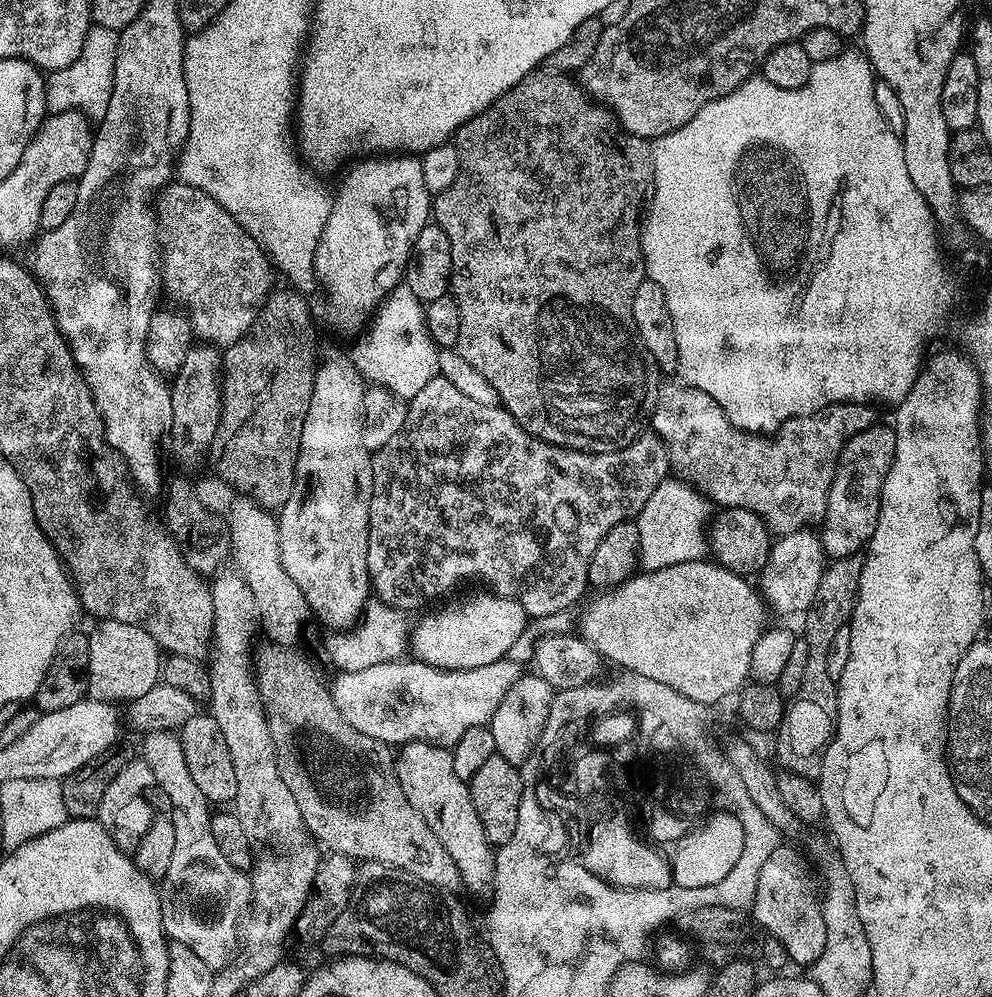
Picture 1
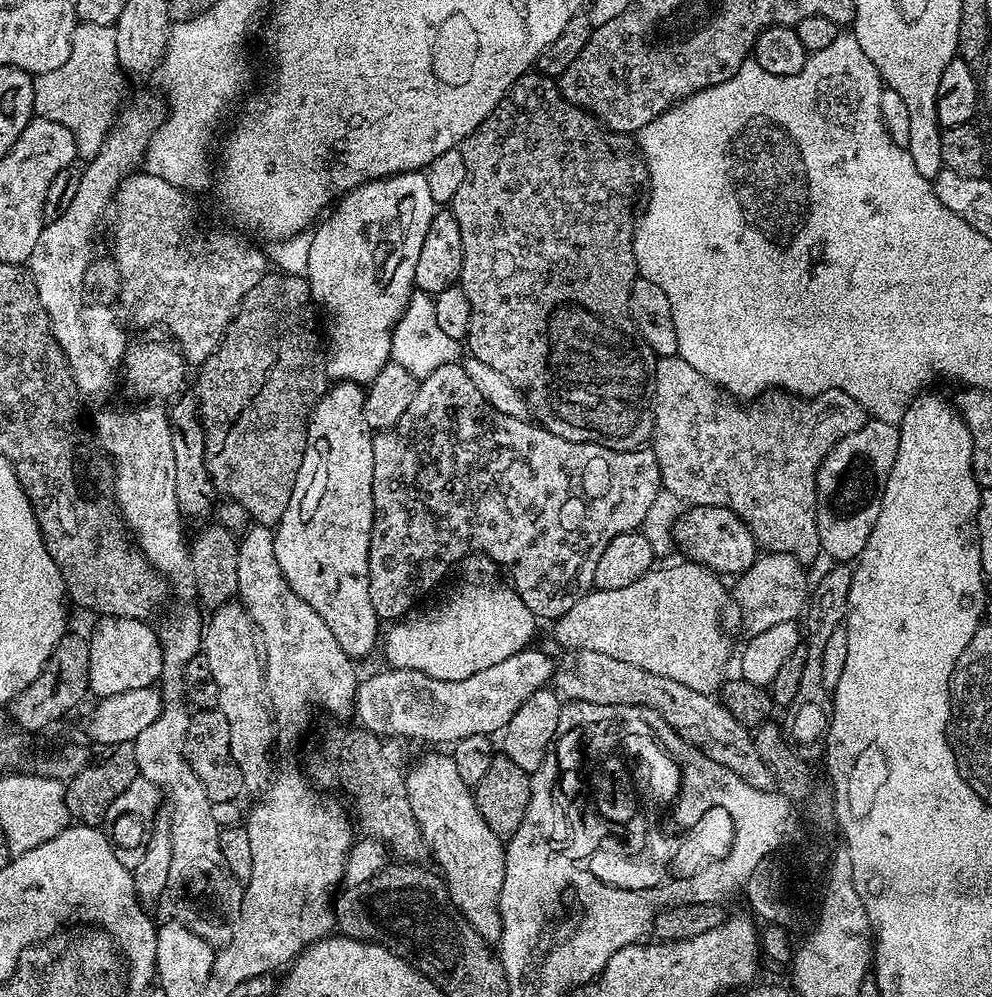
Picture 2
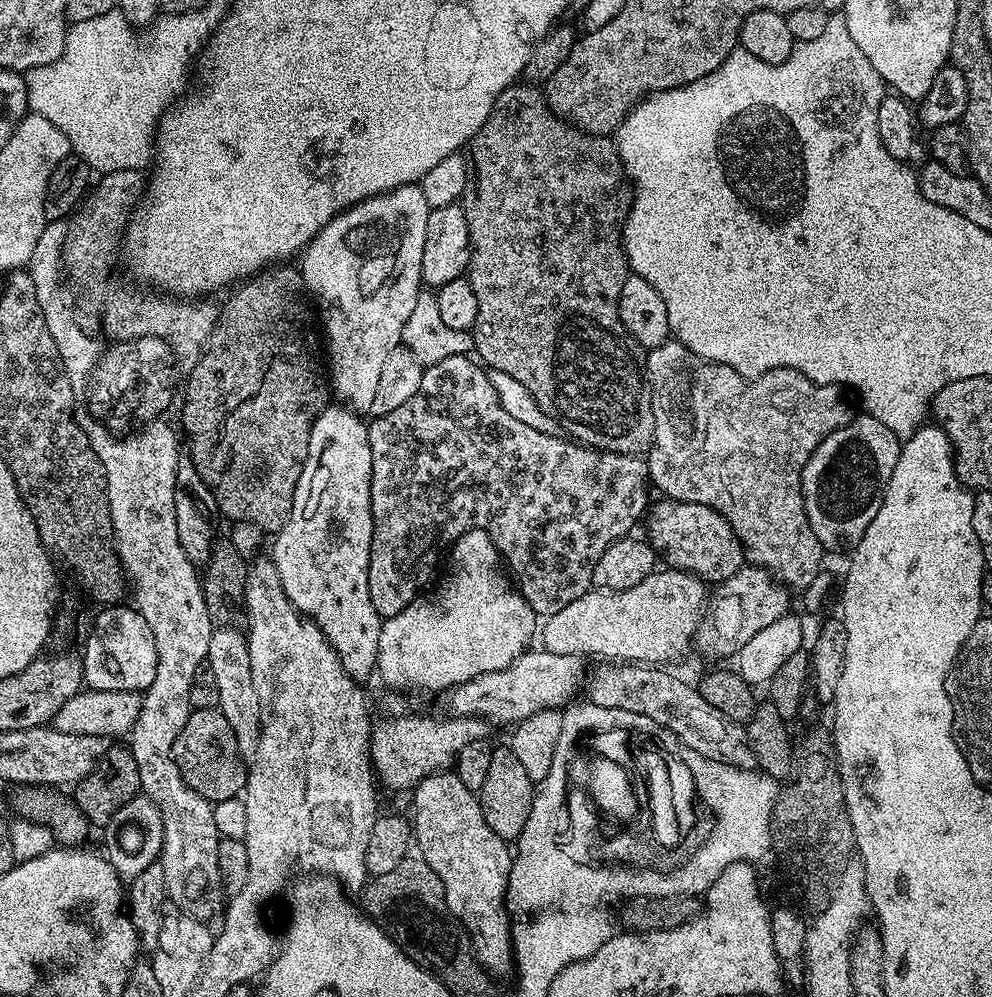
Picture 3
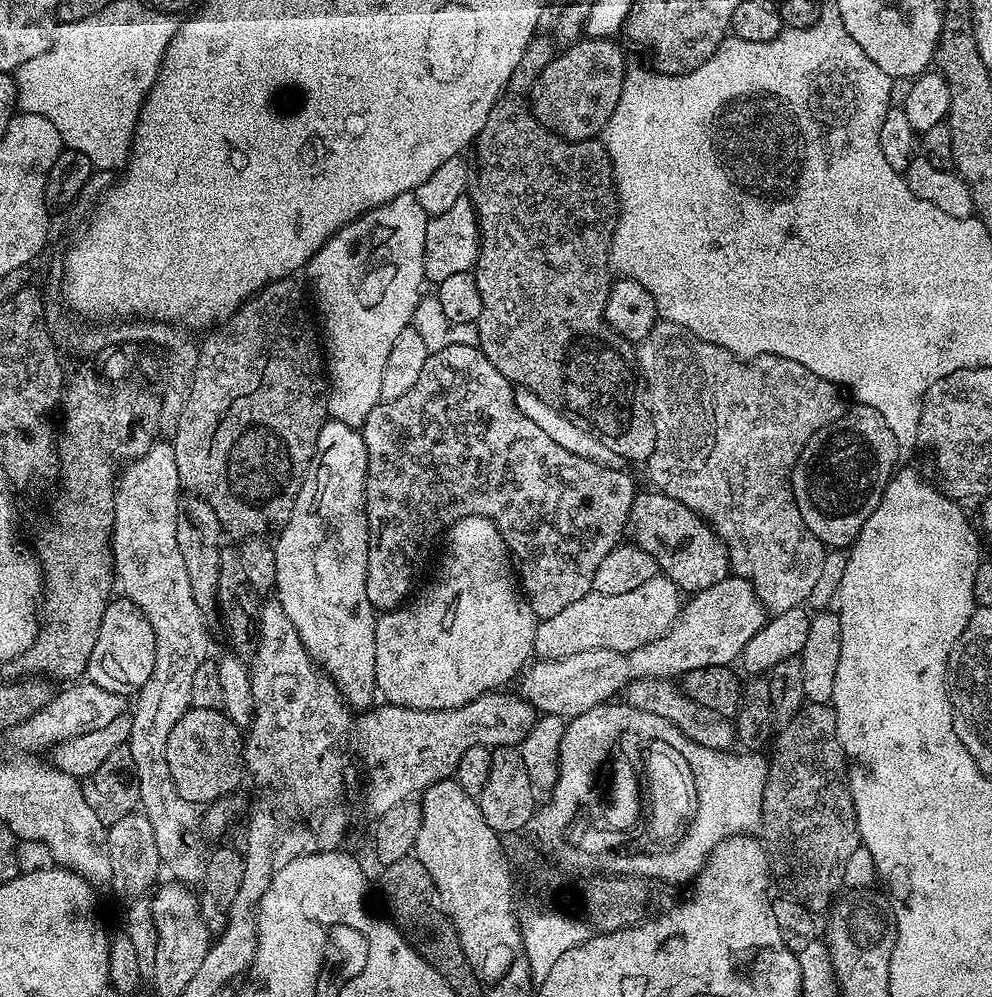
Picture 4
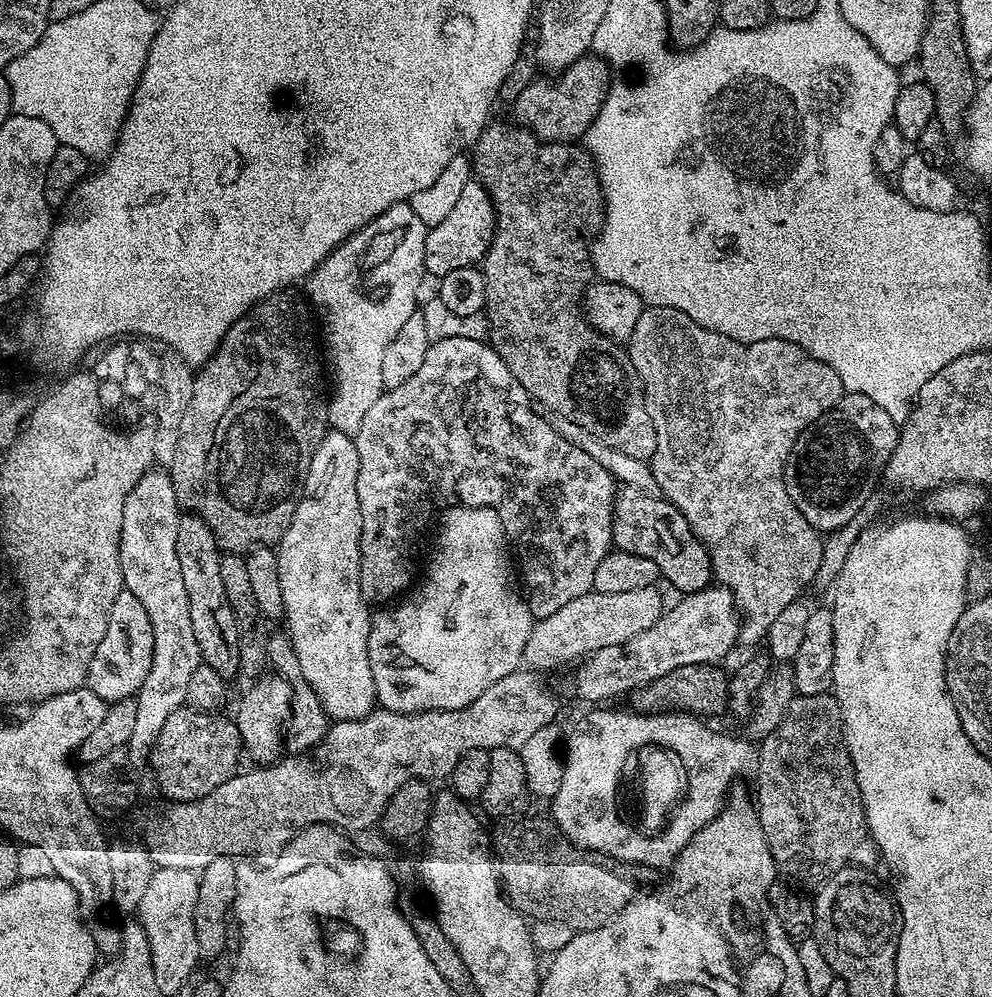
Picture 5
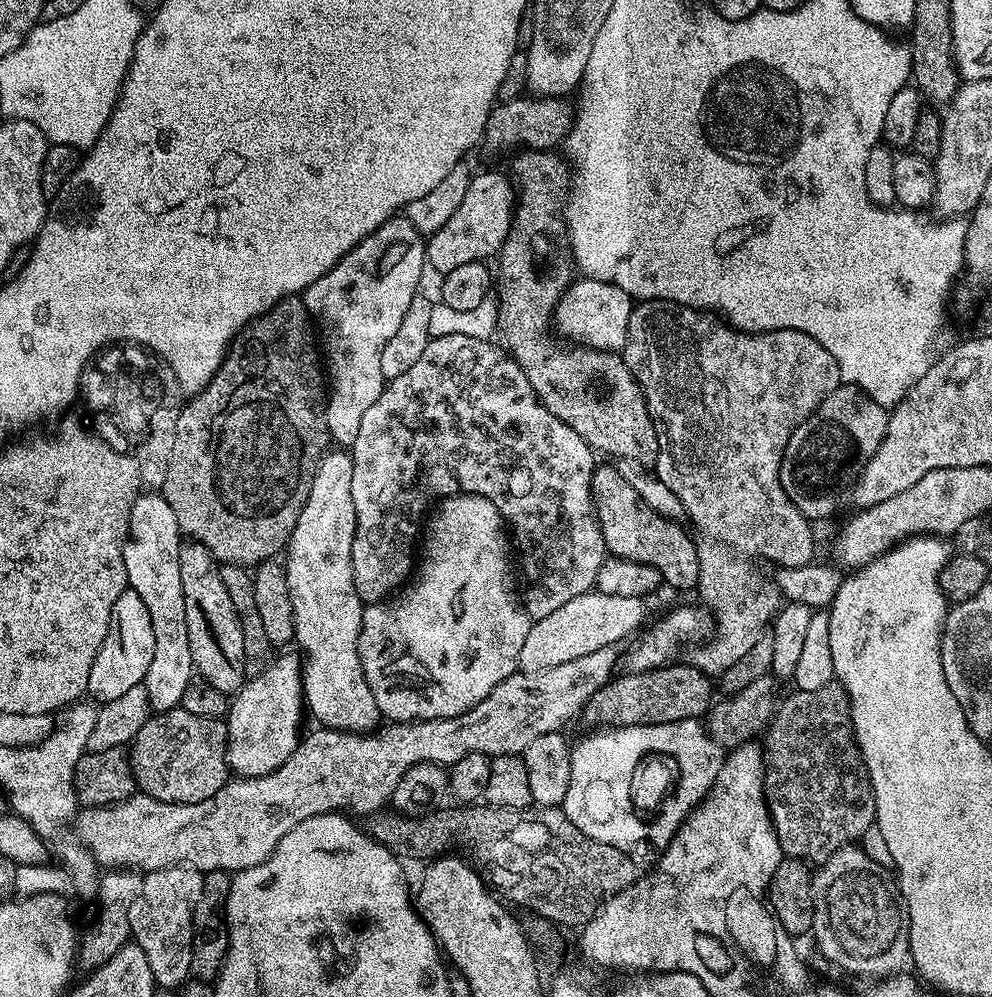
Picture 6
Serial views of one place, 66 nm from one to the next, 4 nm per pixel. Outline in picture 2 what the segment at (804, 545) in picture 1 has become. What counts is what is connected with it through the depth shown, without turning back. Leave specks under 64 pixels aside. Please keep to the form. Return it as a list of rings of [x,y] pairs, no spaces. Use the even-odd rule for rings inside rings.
[[[769,552],[757,555],[755,562],[735,577],[736,589],[733,592],[731,589],[730,596],[736,599],[740,624],[745,628],[745,633],[770,630],[770,626],[778,626],[778,622],[793,622],[805,611],[810,595],[810,580],[808,584],[808,576],[804,572],[807,572],[805,565],[792,553]]]

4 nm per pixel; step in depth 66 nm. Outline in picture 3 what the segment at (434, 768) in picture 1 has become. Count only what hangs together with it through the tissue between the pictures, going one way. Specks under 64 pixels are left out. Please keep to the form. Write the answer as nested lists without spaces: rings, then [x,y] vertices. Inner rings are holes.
[[[447,770],[434,773],[432,776],[427,776],[424,781],[416,785],[411,793],[412,804],[416,809],[410,815],[410,823],[414,829],[414,844],[415,847],[420,847],[418,852],[419,859],[427,862],[430,870],[434,874],[438,874],[438,878],[442,882],[442,890],[444,891],[444,907],[451,912],[452,917],[462,925],[464,931],[470,937],[472,950],[476,954],[476,960],[481,964],[486,971],[493,977],[501,978],[513,971],[514,957],[512,954],[512,921],[508,919],[508,908],[504,905],[504,895],[506,894],[506,886],[508,885],[508,875],[512,869],[513,853],[510,851],[509,845],[502,838],[498,838],[498,834],[494,834],[494,830],[490,830],[490,826],[486,826],[486,818],[482,818],[482,806],[480,805],[477,793],[466,790],[466,785],[462,782],[462,778],[458,778],[455,771]]]

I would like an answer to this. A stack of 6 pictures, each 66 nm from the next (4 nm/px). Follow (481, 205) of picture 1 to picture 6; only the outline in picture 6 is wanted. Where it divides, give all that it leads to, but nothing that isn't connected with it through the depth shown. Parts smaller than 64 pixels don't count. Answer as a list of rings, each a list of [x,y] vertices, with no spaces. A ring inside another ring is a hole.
[[[520,150],[512,160],[514,179],[514,204],[512,222],[508,226],[508,236],[498,253],[494,264],[494,292],[498,297],[498,328],[508,335],[507,351],[526,374],[536,398],[550,414],[554,414],[566,426],[578,430],[582,438],[597,453],[618,456],[632,464],[655,465],[658,458],[658,434],[644,401],[644,391],[632,376],[632,371],[624,365],[623,355],[603,352],[597,348],[565,346],[555,344],[547,336],[553,327],[556,303],[560,295],[574,282],[574,261],[556,239],[566,232],[564,209],[570,195],[570,168],[563,155],[555,156],[555,151],[534,152]]]

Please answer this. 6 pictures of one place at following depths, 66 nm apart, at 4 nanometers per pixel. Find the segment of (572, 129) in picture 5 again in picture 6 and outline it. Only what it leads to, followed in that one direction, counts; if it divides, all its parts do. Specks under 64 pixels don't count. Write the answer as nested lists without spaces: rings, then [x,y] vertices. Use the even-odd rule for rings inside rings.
[[[529,95],[514,102],[497,103],[484,127],[483,147],[492,152],[500,152],[503,148],[511,150],[531,150],[547,152],[563,145],[568,131],[572,128],[574,115],[573,105],[567,99],[558,96]]]

